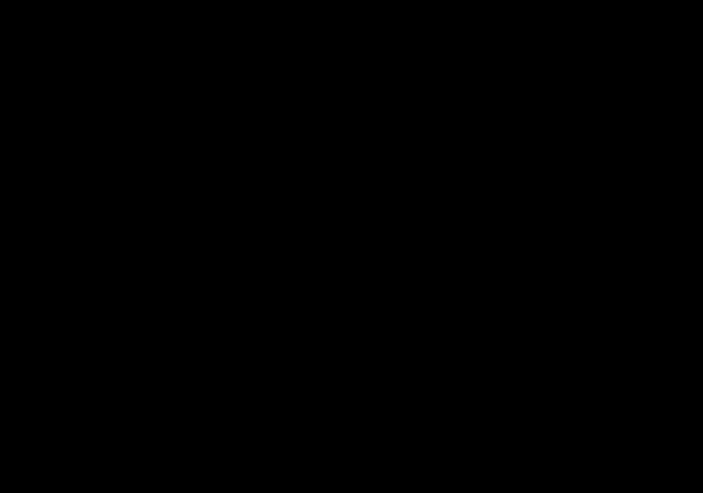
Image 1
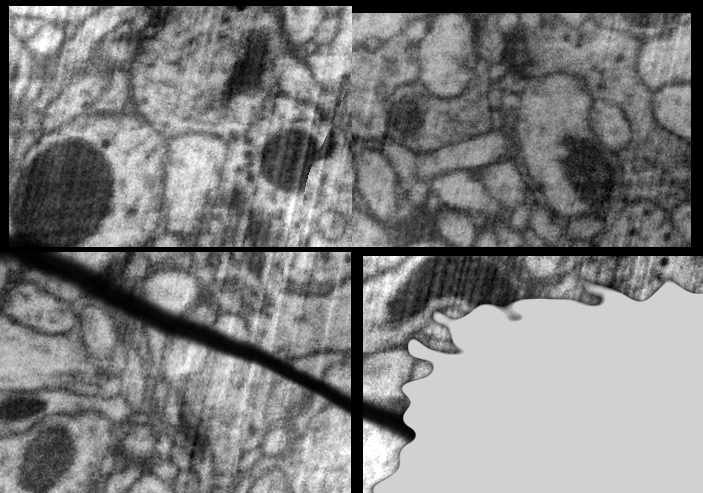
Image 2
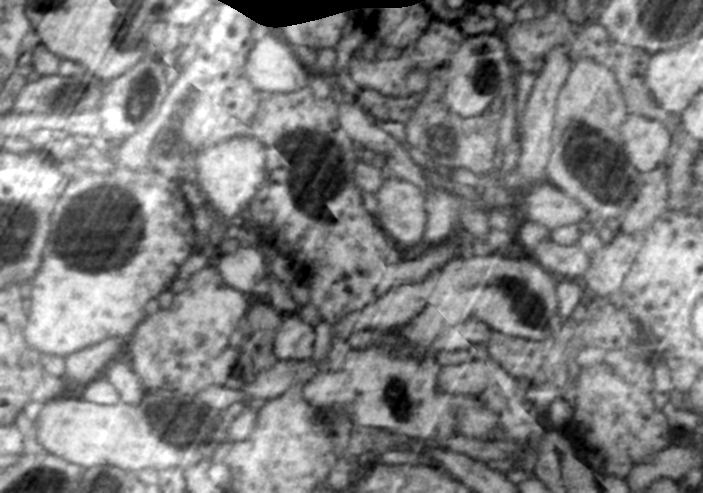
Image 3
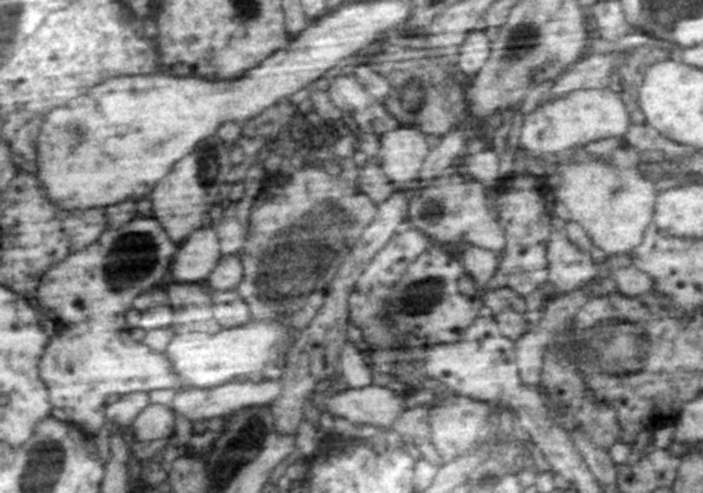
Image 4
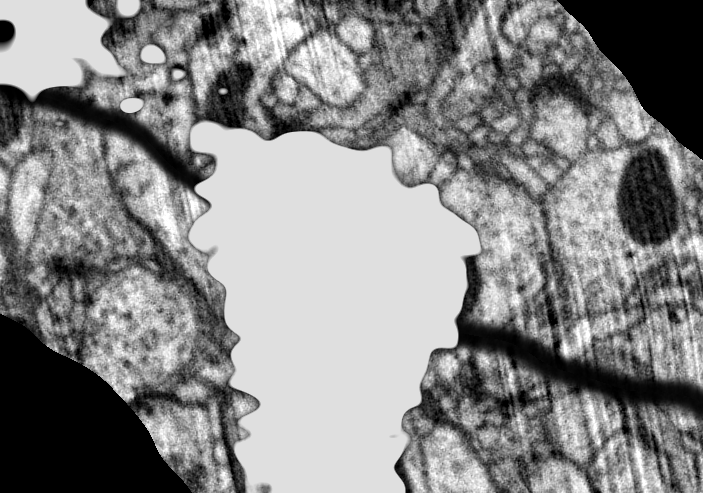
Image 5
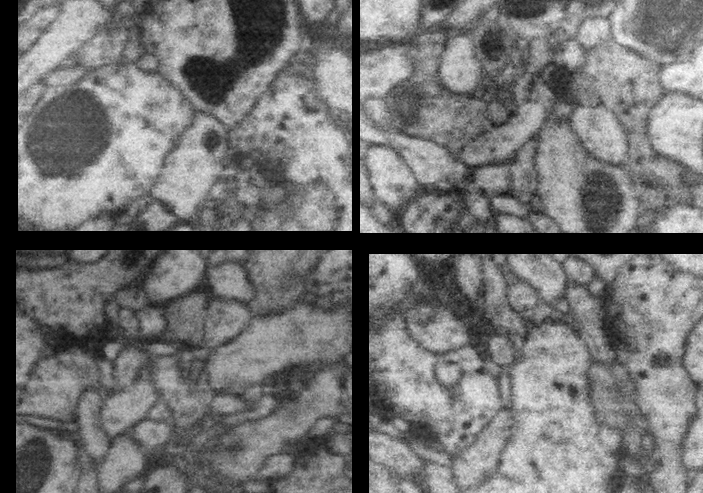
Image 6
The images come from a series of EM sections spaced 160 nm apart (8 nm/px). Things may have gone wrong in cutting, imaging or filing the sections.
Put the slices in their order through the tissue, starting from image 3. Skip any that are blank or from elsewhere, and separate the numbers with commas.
3, 2, 6, 4, 5

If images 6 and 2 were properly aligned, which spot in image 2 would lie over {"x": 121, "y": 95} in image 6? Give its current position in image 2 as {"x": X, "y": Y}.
{"x": 117, "y": 139}

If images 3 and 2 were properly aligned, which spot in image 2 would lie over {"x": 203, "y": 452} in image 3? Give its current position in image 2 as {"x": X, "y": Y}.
{"x": 156, "y": 388}

